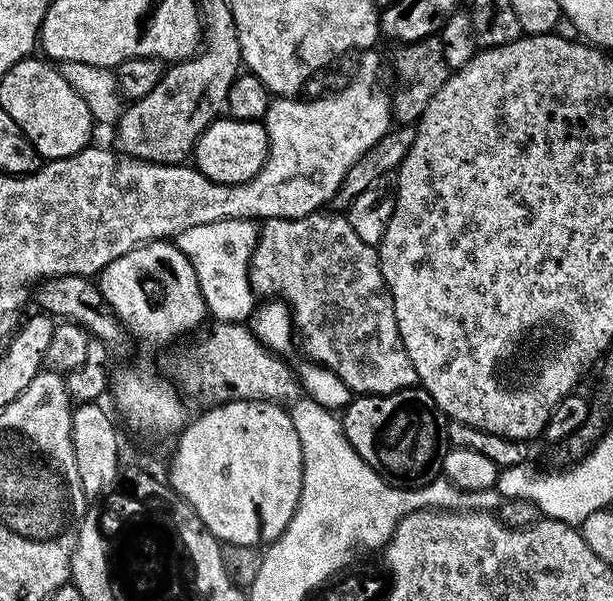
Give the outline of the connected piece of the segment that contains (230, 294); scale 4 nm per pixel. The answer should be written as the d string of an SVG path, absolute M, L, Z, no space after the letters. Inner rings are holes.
M220 220L207 222L207 226L191 226L175 237L177 249L191 262L195 278L199 280L199 290L205 299L208 315L223 324L245 324L252 317L255 307L255 293L249 284L249 259L257 244L258 225L251 220Z

